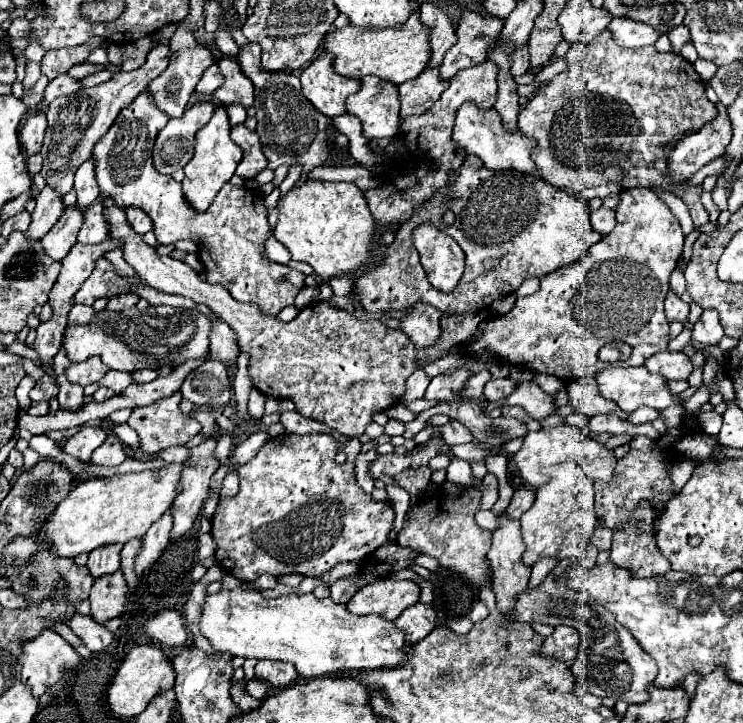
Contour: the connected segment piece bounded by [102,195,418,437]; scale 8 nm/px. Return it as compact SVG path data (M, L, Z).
M104 195L104 215L110 227L110 239L122 243L124 261L134 267L136 275L150 287L190 297L208 305L236 333L240 351L250 353L250 377L258 391L266 397L292 399L298 413L326 423L348 437L360 437L372 415L386 411L404 397L404 383L416 371L418 351L406 333L388 329L380 321L360 321L344 309L324 301L304 307L290 323L278 321L274 315L262 315L258 307L234 301L220 285L210 285L184 261L162 257L154 247L146 245L126 221L126 211Z

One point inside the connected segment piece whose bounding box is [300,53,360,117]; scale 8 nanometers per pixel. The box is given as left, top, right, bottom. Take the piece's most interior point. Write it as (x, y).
(326, 90)

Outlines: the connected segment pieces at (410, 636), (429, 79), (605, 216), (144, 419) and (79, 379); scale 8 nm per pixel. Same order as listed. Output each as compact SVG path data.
M416 603L408 607L398 619L396 619L396 629L404 633L404 639L408 645L420 643L434 627L436 627L436 611L432 605Z
M426 69L414 81L402 83L398 87L402 117L426 113L440 99L446 87L448 87L448 81L438 79L438 69Z
M600 207L598 211L592 211L592 227L598 233L606 235L606 233L610 233L614 229L614 225L616 225L616 219L614 219L614 211L612 209Z
M170 395L166 399L158 399L146 407L136 407L128 419L128 425L140 435L142 439L142 451L146 453L158 453L158 451L164 451L168 447L174 447L174 445L184 445L188 439L192 439L194 435L200 433L202 425L192 419L190 415L184 415L180 409L178 409L178 403L180 403L182 395Z
M88 357L82 363L72 363L66 375L70 375L72 383L80 383L82 387L100 381L108 373L108 367L98 357Z

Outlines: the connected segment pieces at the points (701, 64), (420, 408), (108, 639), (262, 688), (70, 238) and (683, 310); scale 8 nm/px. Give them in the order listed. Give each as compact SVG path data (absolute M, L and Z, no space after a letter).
M698 59L698 61L694 63L694 67L696 67L698 75L702 77L702 81L710 81L710 79L714 77L716 69L718 69L714 63L710 63L710 61L704 61L704 59Z
M424 398L414 400L410 403L403 403L408 409L410 409L412 412L419 414L423 412L424 410L427 410L431 407L434 407L438 405L438 401L436 400L426 400Z
M72 615L66 625L82 639L82 643L92 651L92 653L100 653L112 643L114 634L110 633L106 627L94 623L94 619L90 619L90 615Z
M250 679L246 691L248 691L252 697L260 699L260 701L264 701L264 699L270 695L270 693L268 693L268 685L266 685L264 681L258 681L258 679Z
M66 207L62 219L48 231L48 235L42 237L40 243L50 259L62 261L76 245L76 233L78 227L82 227L82 215L84 213L78 211L78 207Z
M672 289L668 291L666 297L666 317L668 321L680 321L680 323L688 321L688 303L684 303Z

